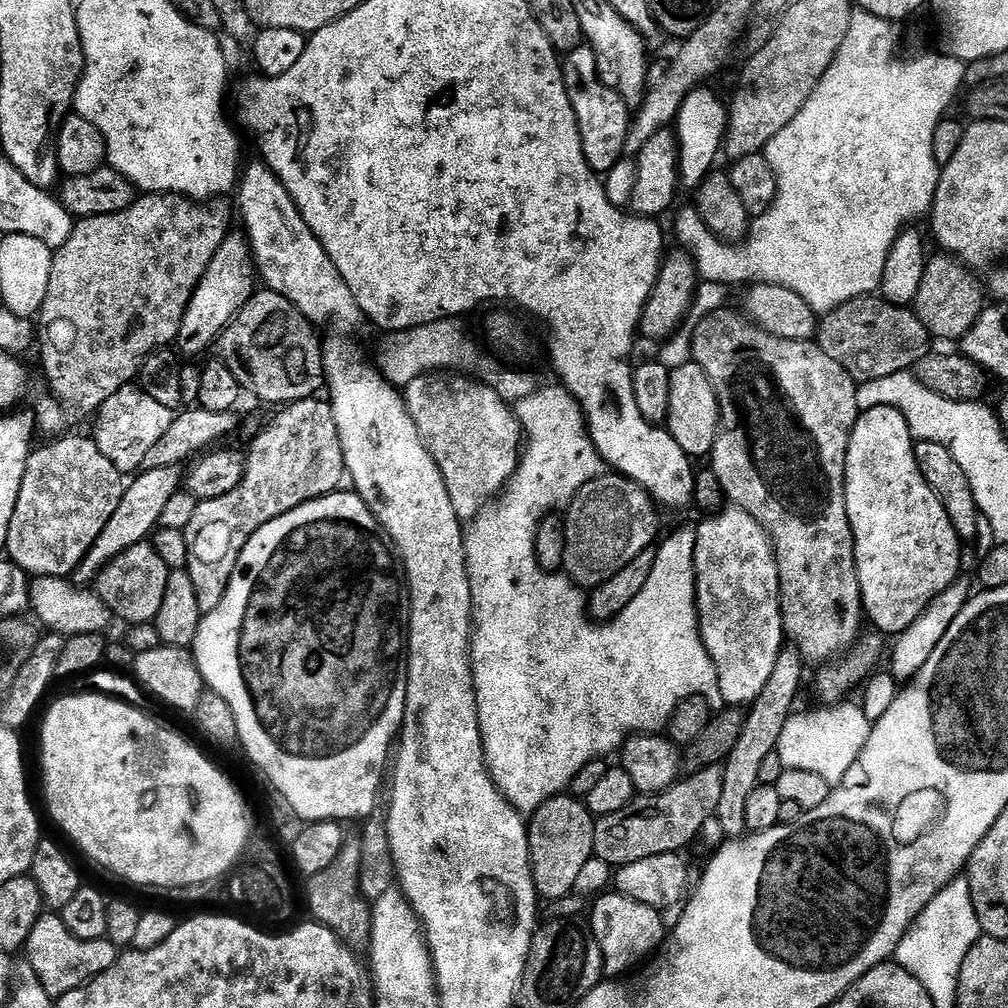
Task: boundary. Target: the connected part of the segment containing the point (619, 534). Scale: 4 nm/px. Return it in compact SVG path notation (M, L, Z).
M603 474L582 486L568 505L564 520L563 571L568 579L584 590L597 588L618 574L630 558L653 547L657 543L656 511L648 491L622 475Z

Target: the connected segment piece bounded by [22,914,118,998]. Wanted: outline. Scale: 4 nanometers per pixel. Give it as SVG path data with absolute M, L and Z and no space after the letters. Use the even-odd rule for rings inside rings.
M41 914L38 922L34 922L34 930L30 930L30 938L24 943L23 955L28 955L28 964L36 975L39 991L59 998L70 994L70 990L78 990L88 984L98 974L110 970L114 966L118 949L111 940L83 940L76 938L63 924L60 914Z

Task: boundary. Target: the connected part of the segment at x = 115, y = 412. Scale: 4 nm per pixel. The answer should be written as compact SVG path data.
M129 386L106 398L106 402L95 413L94 419L94 439L98 450L102 450L102 454L106 454L110 462L114 462L120 473L129 474L128 472L135 473L142 469L146 454L170 430L174 412L173 409L154 402L154 398L150 398L150 394L143 387Z

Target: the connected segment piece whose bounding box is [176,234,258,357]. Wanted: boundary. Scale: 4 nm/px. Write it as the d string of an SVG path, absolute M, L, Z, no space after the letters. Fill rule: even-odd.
M229 234L222 246L218 246L218 254L210 262L206 274L200 279L200 285L188 303L186 314L182 318L182 326L176 339L179 351L185 356L196 356L211 349L220 339L221 332L228 327L228 323L240 312L240 307L252 297L258 288L258 269L256 257L252 254L252 246L244 234Z

